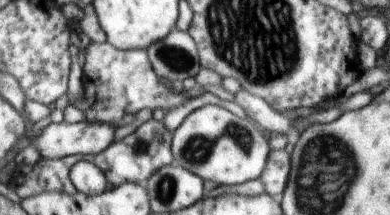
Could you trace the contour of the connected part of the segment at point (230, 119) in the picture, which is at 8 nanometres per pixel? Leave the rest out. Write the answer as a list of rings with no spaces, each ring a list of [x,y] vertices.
[[[209,104],[195,109],[173,133],[174,164],[184,166],[187,170],[200,175],[201,178],[216,182],[217,185],[243,184],[251,178],[259,178],[259,174],[267,168],[265,162],[268,162],[267,154],[270,154],[270,152],[269,146],[267,146],[267,138],[263,136],[263,132],[253,122],[249,122],[247,117],[237,117],[223,106]]]

